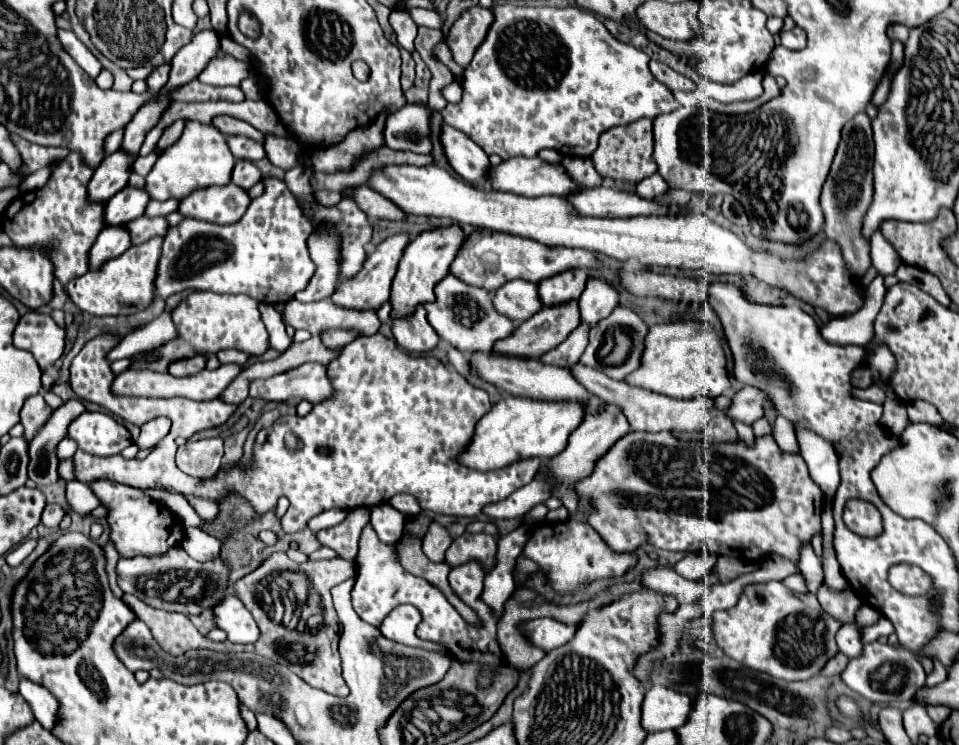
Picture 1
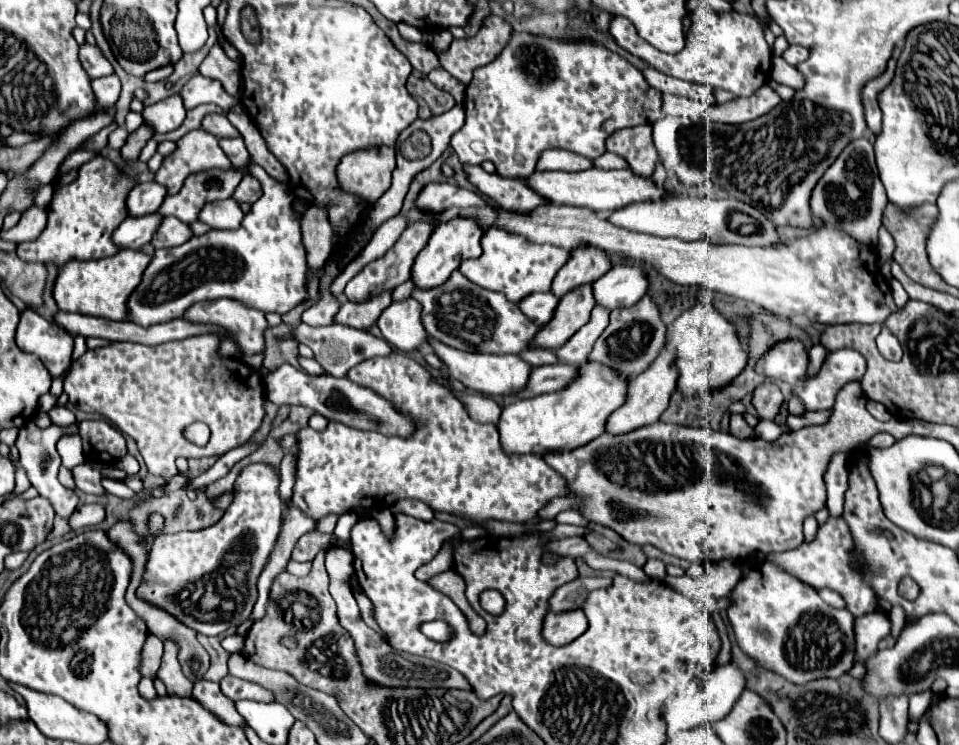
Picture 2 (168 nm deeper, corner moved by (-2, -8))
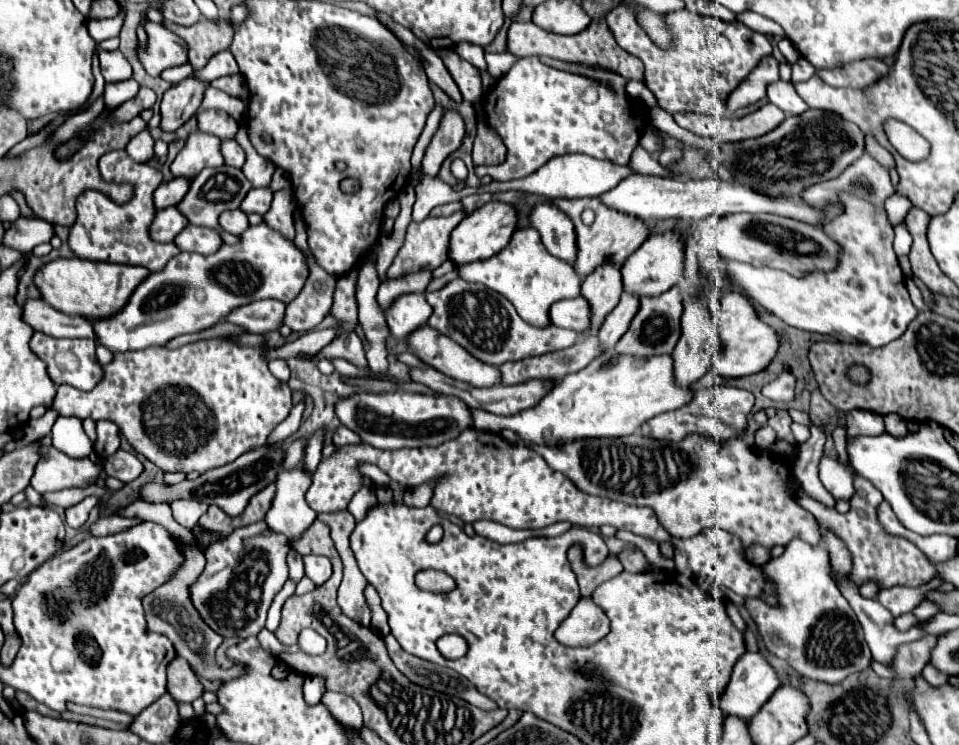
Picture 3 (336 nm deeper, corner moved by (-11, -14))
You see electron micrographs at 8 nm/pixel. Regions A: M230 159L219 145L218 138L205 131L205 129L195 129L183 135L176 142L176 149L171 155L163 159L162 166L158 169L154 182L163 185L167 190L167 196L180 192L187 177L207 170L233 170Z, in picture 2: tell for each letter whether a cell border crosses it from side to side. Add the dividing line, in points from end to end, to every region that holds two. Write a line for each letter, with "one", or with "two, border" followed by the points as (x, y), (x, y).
A: one

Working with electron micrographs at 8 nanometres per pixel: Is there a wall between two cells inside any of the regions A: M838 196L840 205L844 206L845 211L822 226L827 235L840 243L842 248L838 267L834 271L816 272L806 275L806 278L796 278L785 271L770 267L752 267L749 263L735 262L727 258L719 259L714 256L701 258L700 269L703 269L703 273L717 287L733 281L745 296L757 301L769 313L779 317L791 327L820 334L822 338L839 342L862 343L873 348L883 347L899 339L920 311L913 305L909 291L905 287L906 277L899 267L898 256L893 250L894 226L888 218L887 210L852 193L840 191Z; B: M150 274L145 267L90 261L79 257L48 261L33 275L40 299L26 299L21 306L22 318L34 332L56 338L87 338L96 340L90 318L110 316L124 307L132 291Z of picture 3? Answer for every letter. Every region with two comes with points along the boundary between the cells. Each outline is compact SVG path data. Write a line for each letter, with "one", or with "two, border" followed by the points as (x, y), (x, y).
A: one
B: two, border (41, 298), (58, 310), (69, 314), (78, 314), (88, 319)

